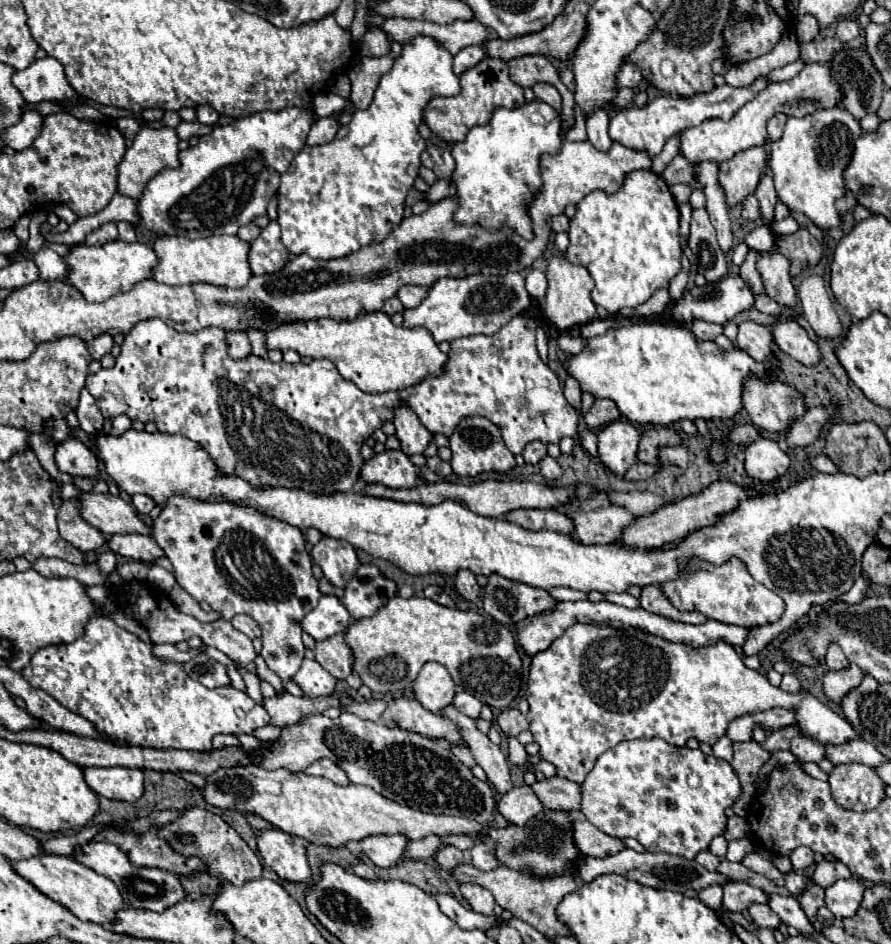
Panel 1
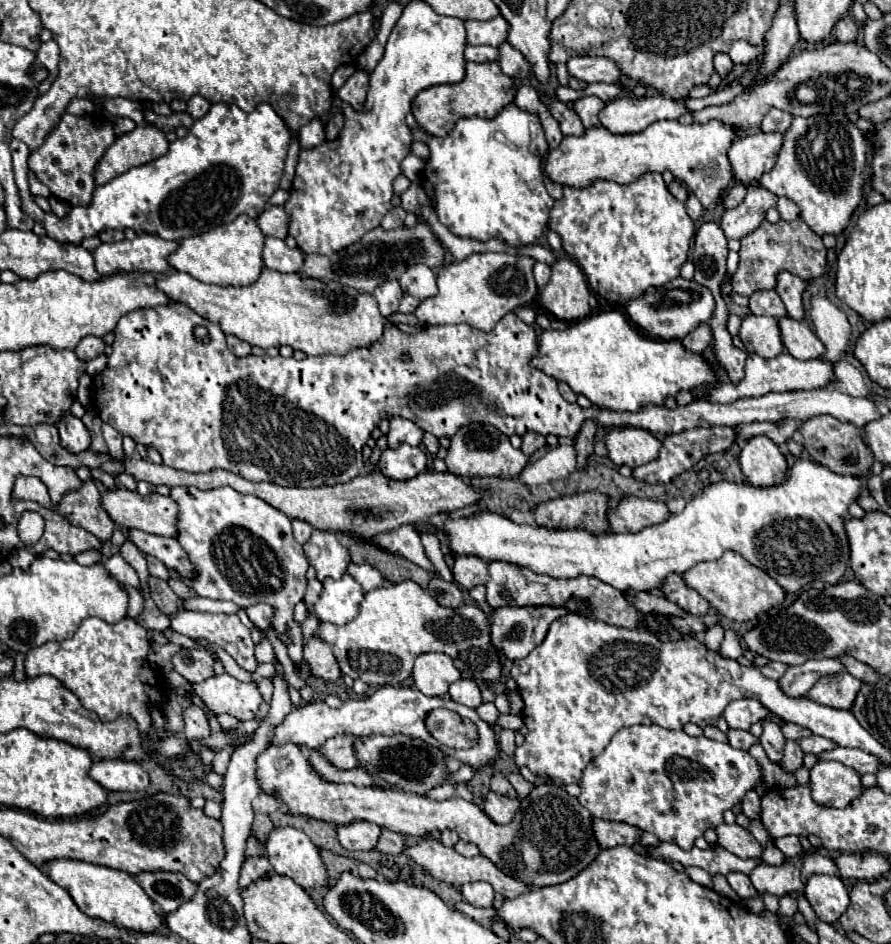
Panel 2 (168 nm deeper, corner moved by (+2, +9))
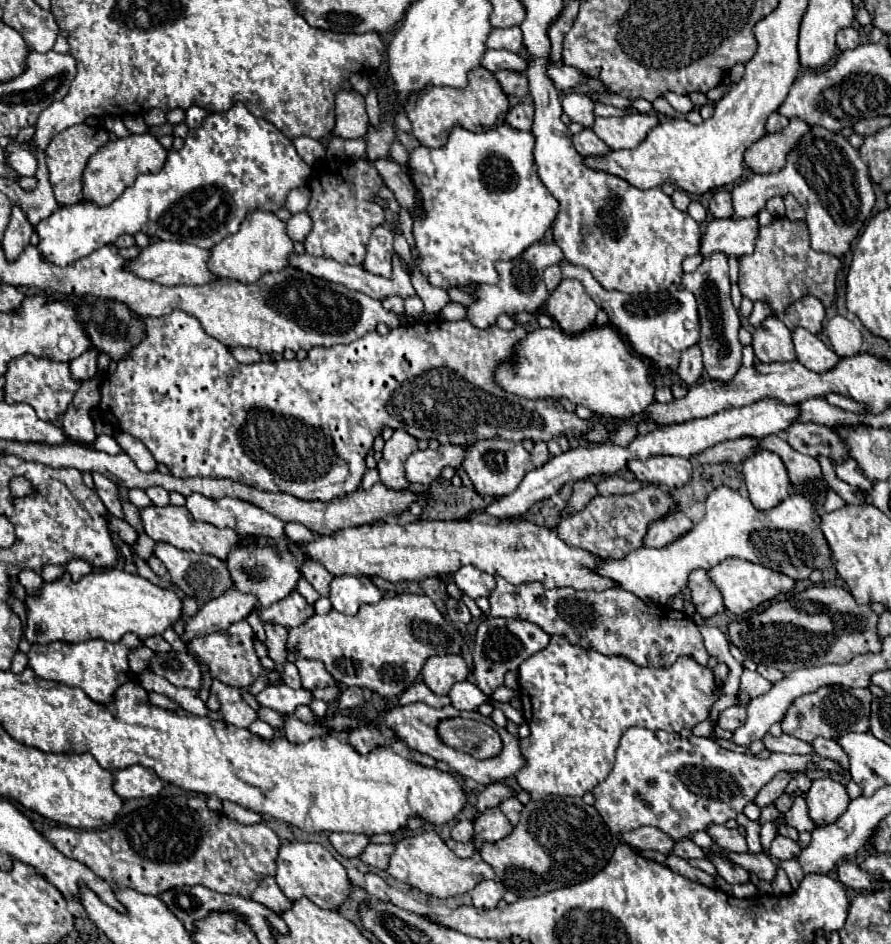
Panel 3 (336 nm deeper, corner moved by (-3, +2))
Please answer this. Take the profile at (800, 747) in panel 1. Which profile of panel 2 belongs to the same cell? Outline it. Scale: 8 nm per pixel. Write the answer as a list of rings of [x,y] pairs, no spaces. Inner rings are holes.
[[[787,740],[785,752],[783,752],[783,760],[779,762],[779,766],[781,766],[783,772],[789,772],[789,774],[793,774],[797,768],[803,766],[803,752],[793,740]]]

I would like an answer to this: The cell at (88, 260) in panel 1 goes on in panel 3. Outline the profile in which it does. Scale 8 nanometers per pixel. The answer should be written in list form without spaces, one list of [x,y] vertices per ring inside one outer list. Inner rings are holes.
[[[152,241],[146,249],[140,251],[138,257],[128,259],[126,261],[126,269],[132,271],[134,275],[142,277],[142,279],[150,279],[162,285],[202,285],[208,283],[210,279],[214,279],[214,275],[210,275],[206,261],[208,261],[210,253],[206,249],[194,247],[190,243],[178,243],[178,241]]]

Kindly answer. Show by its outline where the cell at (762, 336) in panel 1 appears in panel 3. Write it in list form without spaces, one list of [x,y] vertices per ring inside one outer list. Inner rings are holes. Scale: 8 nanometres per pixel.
[[[768,317],[754,329],[752,347],[756,359],[760,359],[762,363],[796,359],[792,345],[792,331],[778,317]]]

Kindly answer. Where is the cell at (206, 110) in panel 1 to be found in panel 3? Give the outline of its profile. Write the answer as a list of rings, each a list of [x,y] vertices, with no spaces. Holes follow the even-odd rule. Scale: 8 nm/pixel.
[[[190,107],[188,111],[186,111],[186,125],[190,127],[190,129],[196,129],[196,127],[200,127],[202,125],[202,121],[208,117],[208,111],[206,109],[202,109],[202,107]]]

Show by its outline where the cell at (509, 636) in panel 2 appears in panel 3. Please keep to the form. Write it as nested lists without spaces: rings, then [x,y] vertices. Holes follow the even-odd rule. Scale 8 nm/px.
[[[486,617],[478,625],[476,641],[474,641],[474,677],[476,685],[488,697],[500,685],[504,685],[504,675],[508,671],[518,669],[518,665],[538,651],[542,651],[550,641],[550,635],[542,631],[538,625],[520,619],[504,619],[504,617]]]

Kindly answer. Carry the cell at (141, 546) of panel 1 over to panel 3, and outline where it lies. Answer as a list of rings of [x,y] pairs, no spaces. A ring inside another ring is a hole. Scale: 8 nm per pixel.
[[[156,543],[154,547],[154,555],[166,565],[172,583],[184,591],[188,597],[194,597],[196,601],[210,601],[218,595],[222,595],[224,591],[230,589],[230,577],[226,575],[226,563],[214,555],[206,555],[206,553],[194,553],[194,551],[180,551],[170,543]]]

